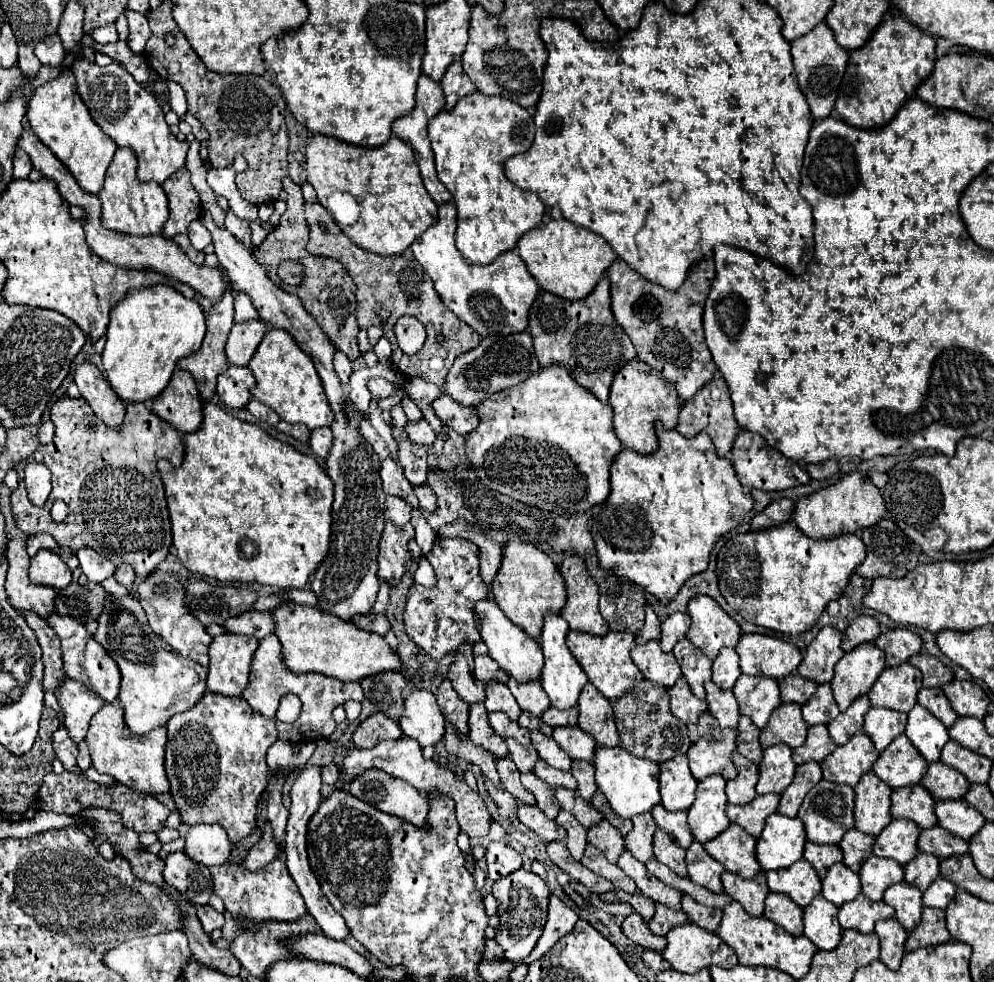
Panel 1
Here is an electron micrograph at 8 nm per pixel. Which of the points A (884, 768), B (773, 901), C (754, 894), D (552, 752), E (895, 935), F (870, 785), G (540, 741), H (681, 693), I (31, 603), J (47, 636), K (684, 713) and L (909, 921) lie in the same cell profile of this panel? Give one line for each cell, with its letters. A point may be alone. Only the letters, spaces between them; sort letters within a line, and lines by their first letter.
A
B
C
D G
E
F
H K
I
J
L

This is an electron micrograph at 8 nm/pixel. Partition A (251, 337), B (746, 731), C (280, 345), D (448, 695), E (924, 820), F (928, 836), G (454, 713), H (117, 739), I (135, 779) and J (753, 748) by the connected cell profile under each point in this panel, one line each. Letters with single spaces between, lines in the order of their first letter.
A
B J
C
D G
E
F
H I

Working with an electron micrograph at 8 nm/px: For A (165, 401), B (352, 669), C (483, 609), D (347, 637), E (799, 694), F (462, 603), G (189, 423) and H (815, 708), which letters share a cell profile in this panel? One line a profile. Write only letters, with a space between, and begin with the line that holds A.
A G
B D
C
E
F
H

